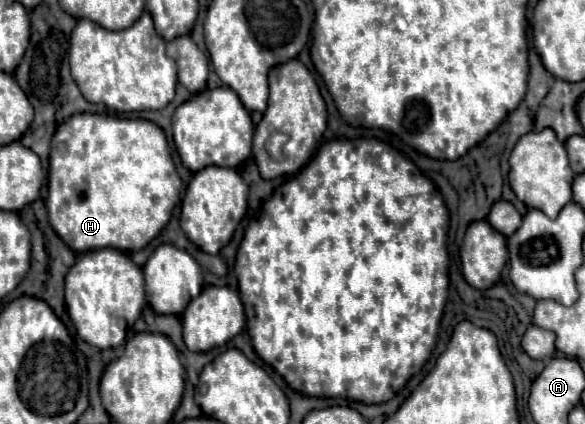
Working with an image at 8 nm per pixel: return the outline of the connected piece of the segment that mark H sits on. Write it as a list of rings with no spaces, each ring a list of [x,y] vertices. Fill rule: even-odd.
[[[73,114],[65,124],[61,124],[51,140],[51,154],[49,154],[49,196],[47,196],[47,214],[49,214],[49,224],[53,230],[65,240],[65,244],[75,250],[75,252],[87,252],[87,250],[99,250],[99,248],[117,248],[123,252],[131,250],[143,250],[157,234],[159,230],[169,222],[171,210],[179,200],[181,192],[181,178],[177,178],[177,170],[169,152],[169,144],[165,140],[163,130],[149,120],[127,120],[127,118],[117,118],[117,116],[107,116],[107,114]]]

